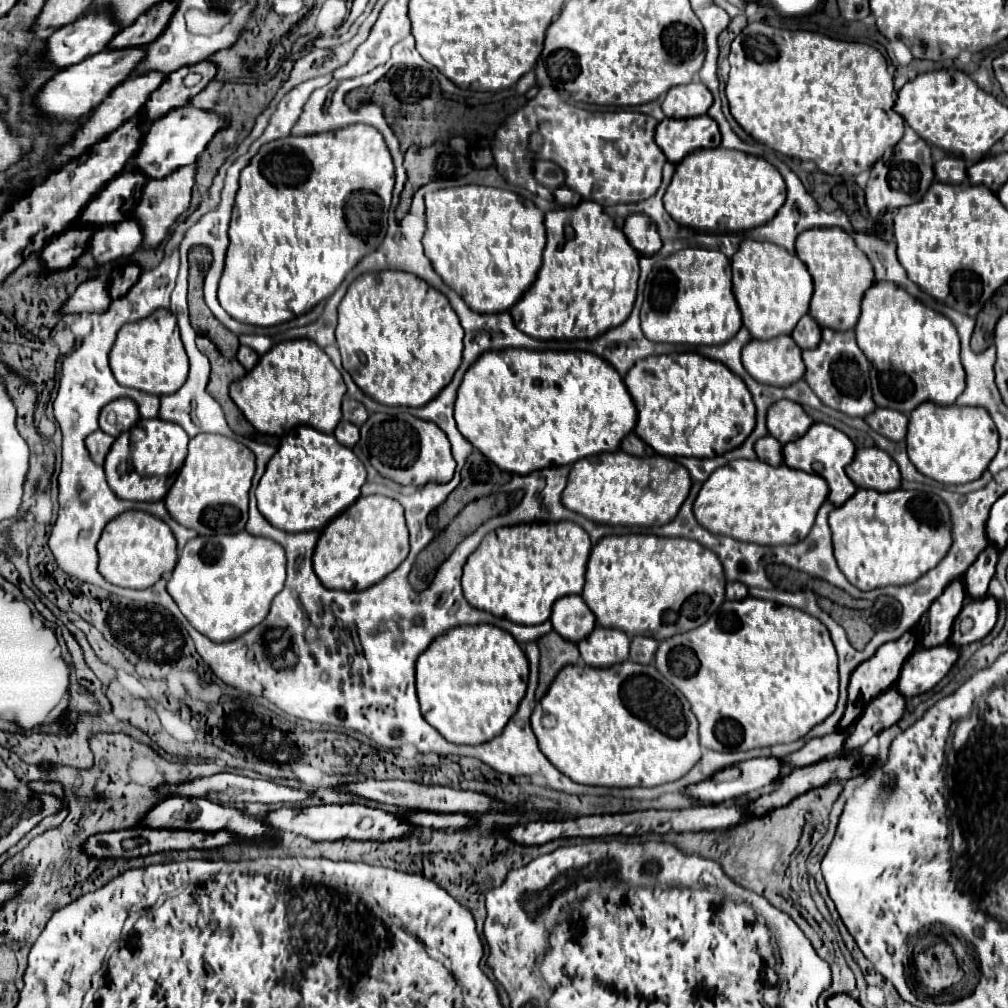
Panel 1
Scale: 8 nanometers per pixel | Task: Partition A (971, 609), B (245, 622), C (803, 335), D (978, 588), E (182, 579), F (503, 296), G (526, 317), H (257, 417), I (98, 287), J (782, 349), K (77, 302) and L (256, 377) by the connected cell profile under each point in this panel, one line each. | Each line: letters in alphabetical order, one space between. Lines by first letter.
A
B E
C
D
F
G
H L
I K
J

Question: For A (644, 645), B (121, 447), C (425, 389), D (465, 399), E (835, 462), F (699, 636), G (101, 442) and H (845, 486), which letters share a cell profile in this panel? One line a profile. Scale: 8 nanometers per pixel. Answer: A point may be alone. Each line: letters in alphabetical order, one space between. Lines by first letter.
A
B
C
D
E H
F
G

